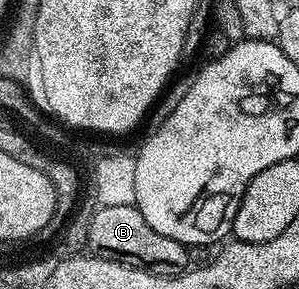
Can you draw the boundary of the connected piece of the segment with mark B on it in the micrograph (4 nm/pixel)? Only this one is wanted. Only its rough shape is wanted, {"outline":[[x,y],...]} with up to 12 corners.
{"outline":[[136,204],[98,207],[88,247],[136,268],[181,270],[190,249]]}

